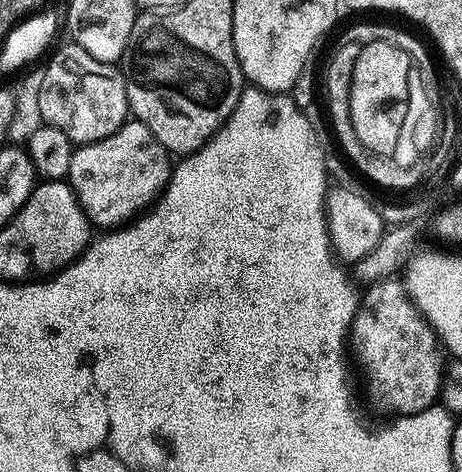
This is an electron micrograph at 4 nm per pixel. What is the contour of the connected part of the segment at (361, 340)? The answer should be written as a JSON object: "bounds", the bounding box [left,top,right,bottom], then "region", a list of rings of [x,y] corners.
{"bounds":[350,280,442,416],"region":[[[385,280],[379,281],[373,285],[369,285],[362,294],[362,301],[359,303],[356,317],[351,319],[350,322],[350,342],[352,338],[352,350],[356,353],[356,358],[360,361],[360,366],[364,369],[364,386],[368,389],[368,398],[377,406],[380,410],[385,410],[388,414],[400,414],[396,416],[407,416],[410,414],[422,414],[427,411],[428,407],[433,405],[441,397],[442,394],[442,362],[440,366],[440,354],[436,351],[436,346],[438,347],[438,339],[432,329],[429,326],[424,315],[416,309],[415,302],[408,297],[405,287],[401,285],[399,281],[395,280]]]}

